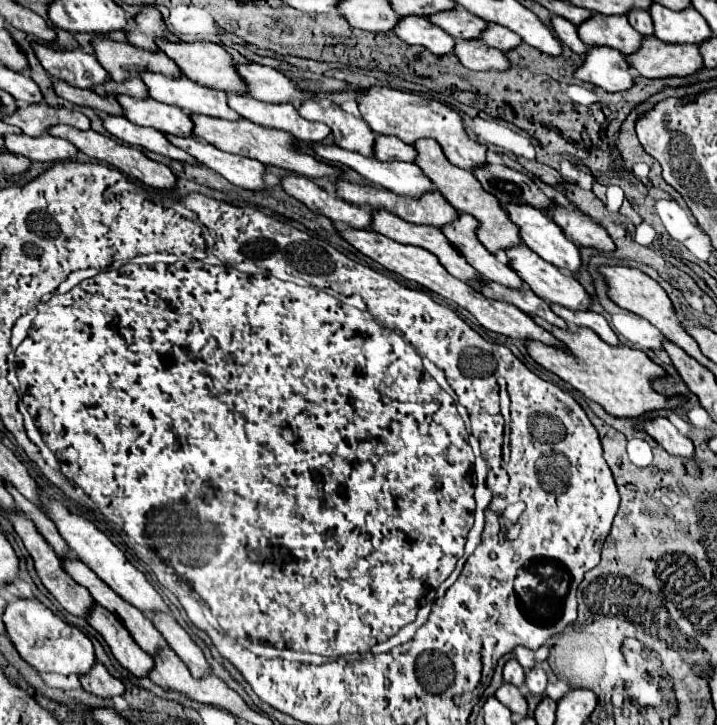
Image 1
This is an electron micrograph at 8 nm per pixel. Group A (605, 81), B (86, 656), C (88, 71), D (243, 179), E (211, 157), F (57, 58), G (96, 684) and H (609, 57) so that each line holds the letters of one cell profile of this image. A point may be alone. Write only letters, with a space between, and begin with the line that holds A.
A H
B
C F
D E
G

